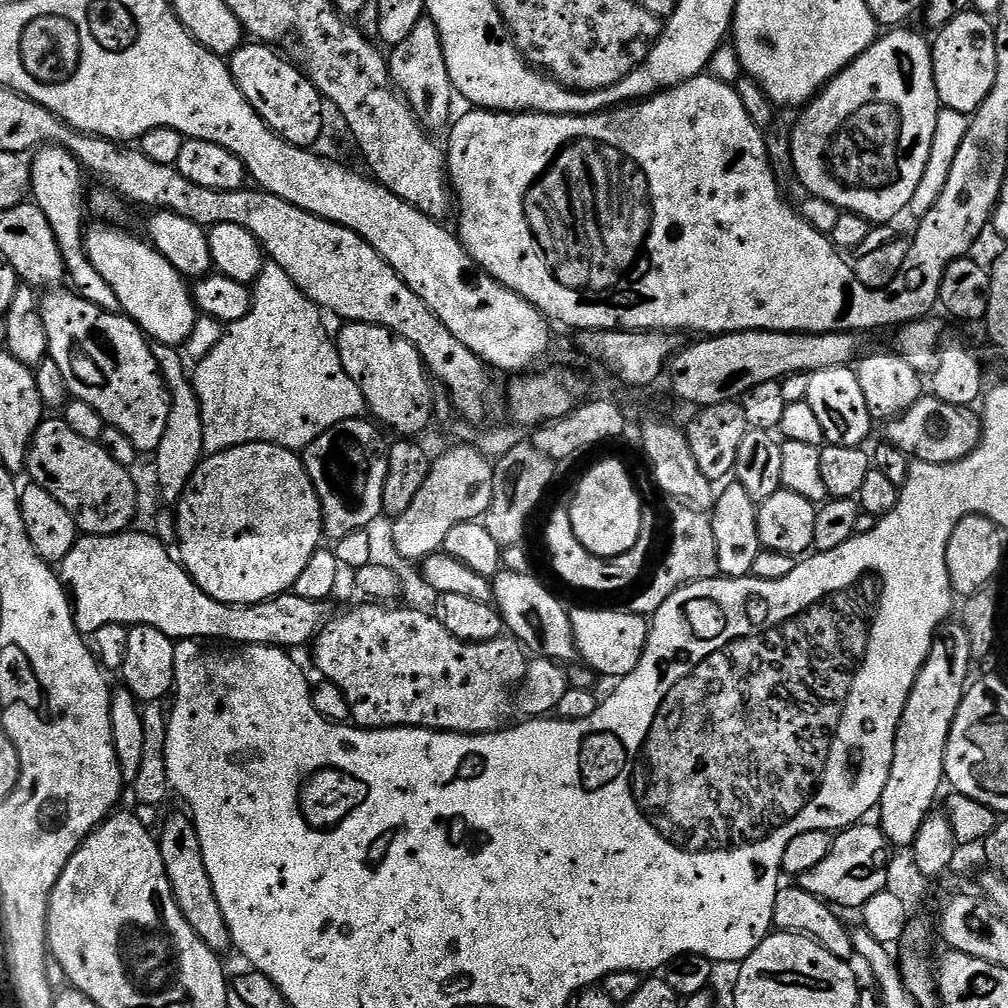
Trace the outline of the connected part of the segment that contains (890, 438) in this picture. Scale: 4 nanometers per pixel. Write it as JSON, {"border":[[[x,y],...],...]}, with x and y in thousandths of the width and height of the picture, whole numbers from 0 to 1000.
{"border":[[[924,391],[914,392],[900,405],[897,410],[891,414],[882,416],[877,425],[876,436],[885,443],[897,449],[898,452],[914,460],[945,460],[954,454],[958,454],[972,441],[974,432],[974,417],[971,412],[964,410],[963,404],[952,404],[948,401],[939,401],[933,398],[929,393]]]}

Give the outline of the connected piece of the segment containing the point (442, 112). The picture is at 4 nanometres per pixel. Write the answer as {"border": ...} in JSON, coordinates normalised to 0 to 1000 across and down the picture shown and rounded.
{"border":[[[418,18],[404,39],[390,47],[388,54],[385,58],[386,78],[410,115],[425,129],[437,127],[440,122],[443,124],[444,114],[448,111],[450,88],[433,24],[427,18]]]}

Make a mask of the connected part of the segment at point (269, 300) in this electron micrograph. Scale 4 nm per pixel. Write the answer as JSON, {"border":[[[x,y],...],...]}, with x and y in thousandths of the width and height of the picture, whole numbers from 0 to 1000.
{"border":[[[269,260],[258,263],[258,272],[248,286],[249,306],[238,317],[221,326],[221,333],[189,370],[190,384],[198,401],[203,449],[213,450],[238,440],[275,440],[302,446],[320,429],[344,417],[356,417],[363,402],[357,382],[343,371],[332,340],[321,330],[318,307],[303,296],[280,266]]]}

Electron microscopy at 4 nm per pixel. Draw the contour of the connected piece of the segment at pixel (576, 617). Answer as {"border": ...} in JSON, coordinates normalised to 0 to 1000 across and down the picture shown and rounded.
{"border":[[[567,603],[567,633],[574,654],[579,654],[599,671],[618,673],[630,663],[643,636],[644,616],[626,605],[610,607],[607,603]]]}

